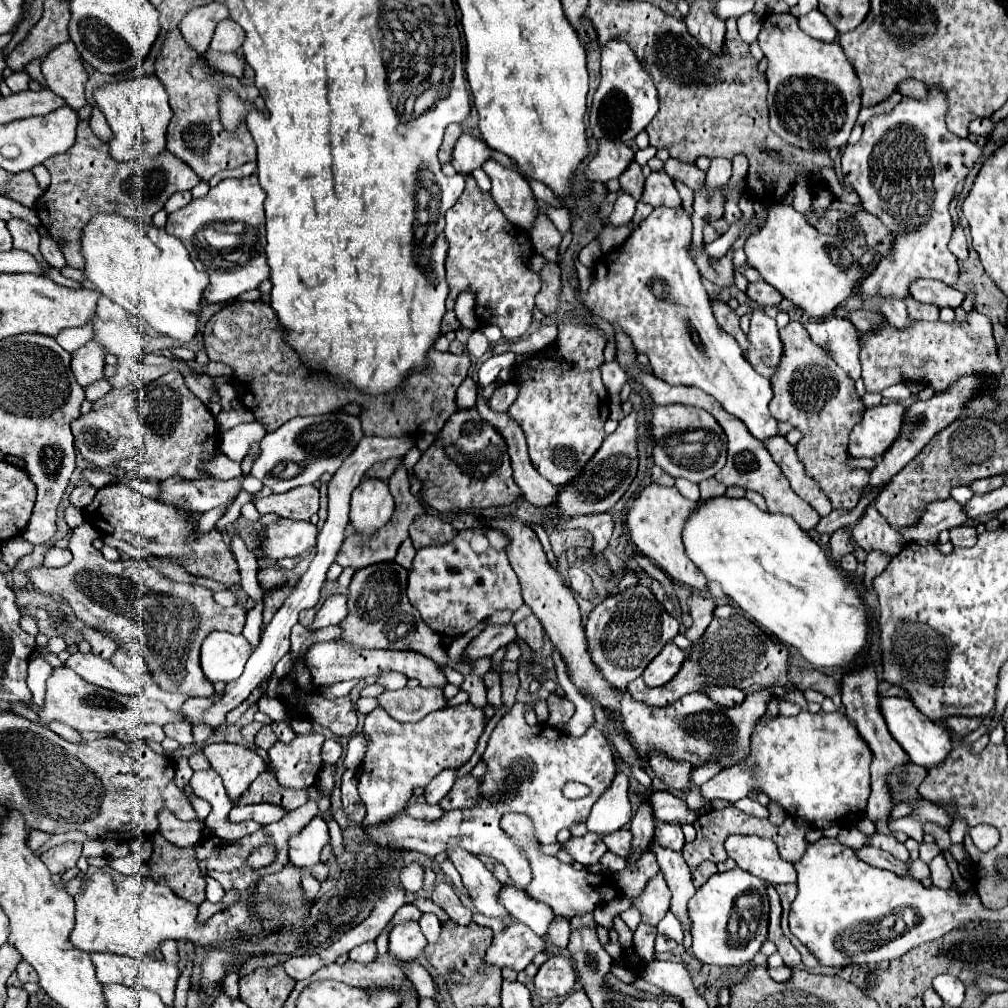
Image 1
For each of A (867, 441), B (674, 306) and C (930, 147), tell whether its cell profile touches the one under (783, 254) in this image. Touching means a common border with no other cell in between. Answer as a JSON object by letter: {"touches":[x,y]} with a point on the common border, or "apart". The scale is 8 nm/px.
{"A":"apart","B":"apart","C":{"touches":[862,279]}}

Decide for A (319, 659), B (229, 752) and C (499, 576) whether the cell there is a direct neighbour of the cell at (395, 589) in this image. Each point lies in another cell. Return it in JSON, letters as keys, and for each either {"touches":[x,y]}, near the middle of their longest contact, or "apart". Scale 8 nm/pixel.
{"A":{"touches":[390,649]},"B":"apart","C":{"touches":[418,610]}}

